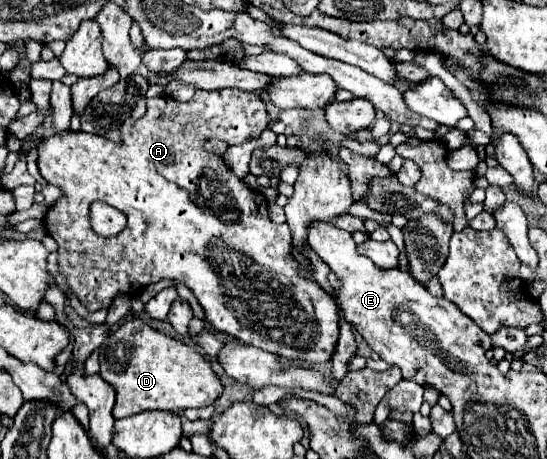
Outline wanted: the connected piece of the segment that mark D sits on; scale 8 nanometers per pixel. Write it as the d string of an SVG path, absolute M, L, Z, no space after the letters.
M138 317L122 323L100 345L100 377L116 389L116 405L114 405L116 419L130 417L134 413L142 413L148 409L182 411L188 407L204 407L204 405L214 403L216 397L222 393L222 383L210 369L210 363L188 341L186 343L176 341L176 339L148 327Z

